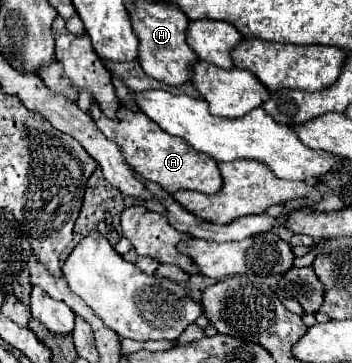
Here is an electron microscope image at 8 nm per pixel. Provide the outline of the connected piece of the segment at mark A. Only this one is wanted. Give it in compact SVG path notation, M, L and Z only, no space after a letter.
M92 101L88 115L96 123L96 127L106 135L106 139L114 141L120 147L128 165L132 165L148 181L156 181L168 193L176 193L180 189L190 189L190 191L200 191L200 193L212 195L222 189L222 177L220 177L218 165L212 157L198 153L186 141L180 141L178 137L164 133L142 111L130 111L126 107L120 107L116 113L116 119L108 119L100 111L100 107L96 107L96 101Z

